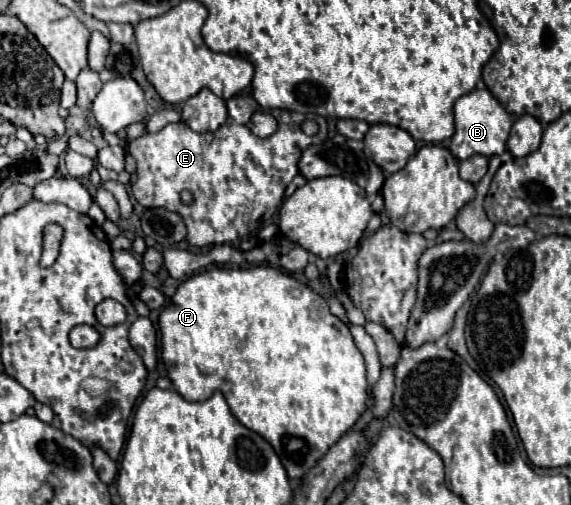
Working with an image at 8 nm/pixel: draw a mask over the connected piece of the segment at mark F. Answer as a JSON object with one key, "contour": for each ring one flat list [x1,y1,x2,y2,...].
{"contour":[[272,266,214,268,214,270,204,270,200,274,190,276,188,280,184,280,178,286,170,304,164,306,164,310,160,314,160,334,162,334,162,348,164,348,162,358,164,358,164,366,168,370,168,378,172,380,174,388,182,394,182,398,188,402,202,402,202,400,208,400,214,390,220,390,224,394,232,414,236,416,236,420,272,444,272,448,276,450,278,458,282,460,290,480,302,478,306,474,306,470,310,470,310,466,314,466,314,462,318,462,318,458,322,458,322,454,326,454,326,450,334,442,338,442,338,438,342,434,346,434,366,410,366,400,368,400,366,366,364,366,364,358,362,358,360,350,354,344,350,328,340,318,330,314,328,302,318,292,310,290,302,282,294,280,292,276,282,274,280,270,276,270]]}

